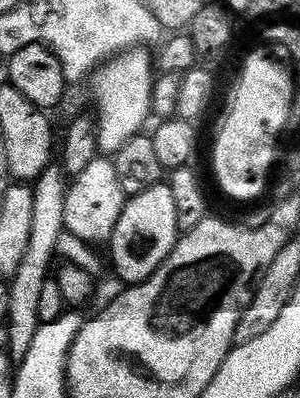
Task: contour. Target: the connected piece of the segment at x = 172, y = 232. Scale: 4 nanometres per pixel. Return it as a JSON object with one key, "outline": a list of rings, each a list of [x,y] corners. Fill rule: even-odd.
{"outline":[[[162,182],[128,197],[122,206],[113,233],[107,241],[109,256],[117,276],[126,285],[138,284],[161,265],[175,246],[179,233],[175,222],[175,202],[168,183]]]}

